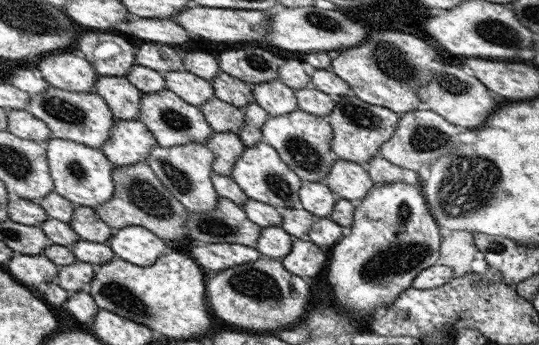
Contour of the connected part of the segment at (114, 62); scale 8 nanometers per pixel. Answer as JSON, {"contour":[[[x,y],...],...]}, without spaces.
{"contour":[[[88,30],[76,40],[76,50],[84,54],[84,60],[90,63],[90,66],[99,76],[118,76],[125,77],[130,67],[134,64],[134,47],[125,39],[111,31]]]}

